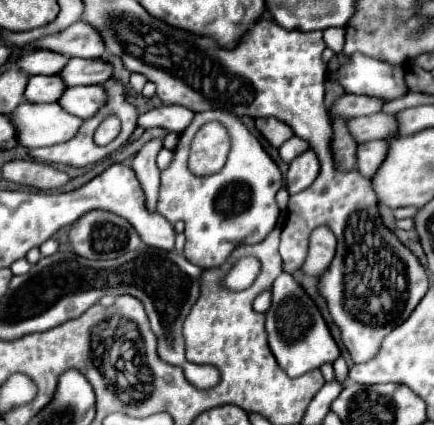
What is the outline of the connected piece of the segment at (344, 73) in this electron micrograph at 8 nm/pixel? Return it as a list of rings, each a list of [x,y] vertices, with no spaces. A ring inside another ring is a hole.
[[[354,54],[354,58],[350,58],[348,64],[332,72],[330,78],[338,80],[344,92],[350,94],[366,94],[386,100],[394,100],[406,94],[404,66],[390,66],[362,54]],[[352,78],[362,82],[356,82]]]

